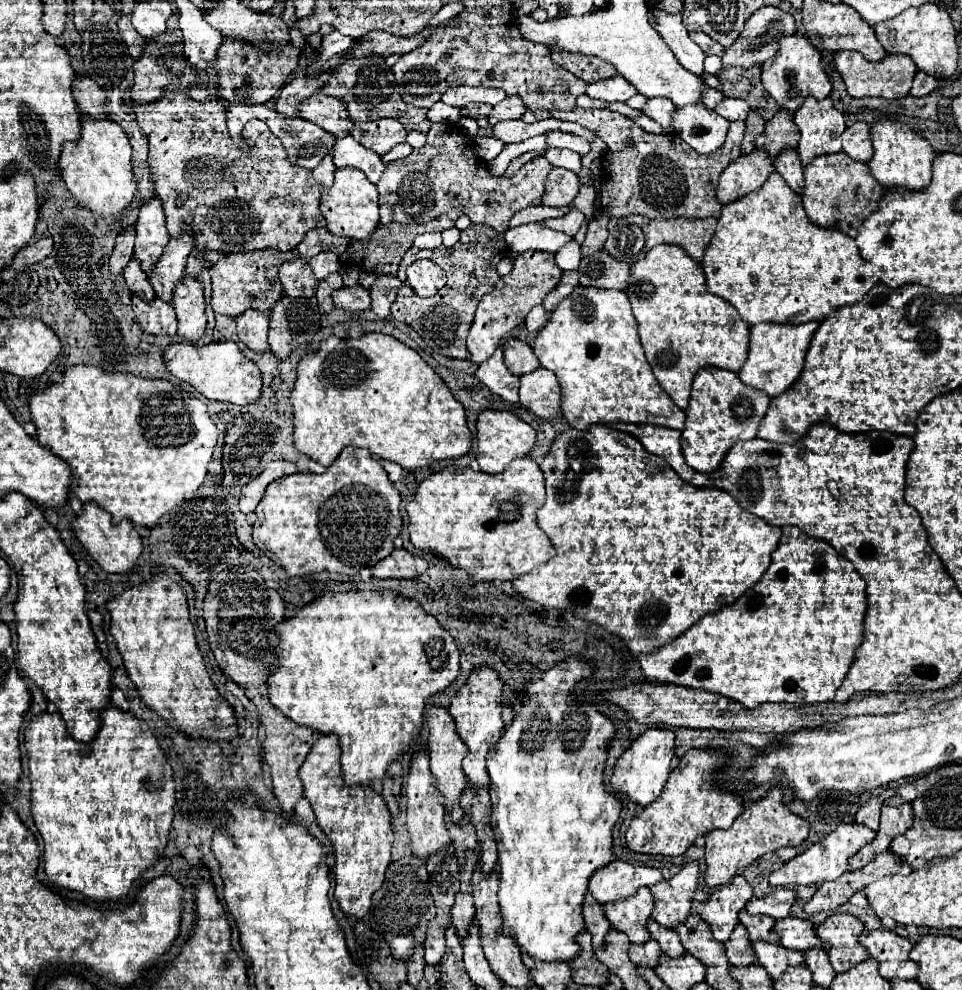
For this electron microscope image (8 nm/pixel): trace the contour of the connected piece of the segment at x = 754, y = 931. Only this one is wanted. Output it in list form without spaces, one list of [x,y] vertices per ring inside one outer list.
[[[748,911],[740,913],[740,923],[748,929],[750,941],[766,941],[766,943],[780,943],[780,937],[774,933],[776,919],[772,917],[760,917],[760,915],[750,915]]]

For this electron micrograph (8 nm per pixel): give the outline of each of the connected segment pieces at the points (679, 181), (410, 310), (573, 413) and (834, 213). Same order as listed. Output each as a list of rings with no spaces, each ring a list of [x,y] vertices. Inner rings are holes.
[[[574,107],[570,111],[556,111],[554,109],[554,111],[550,111],[550,115],[554,119],[580,123],[582,127],[594,131],[608,145],[608,151],[602,155],[602,183],[600,183],[602,211],[598,209],[596,217],[588,223],[586,241],[582,243],[582,257],[590,257],[592,253],[598,253],[600,249],[604,249],[604,241],[608,239],[608,221],[612,217],[628,217],[628,215],[634,215],[634,213],[636,215],[644,215],[648,219],[670,219],[670,217],[704,219],[704,217],[720,217],[722,205],[716,201],[716,185],[718,185],[720,173],[730,163],[738,161],[738,157],[740,157],[740,143],[742,143],[744,129],[746,129],[744,121],[730,123],[728,137],[726,137],[724,145],[718,151],[714,151],[712,155],[700,155],[686,141],[680,141],[678,133],[666,133],[666,135],[648,133],[642,127],[638,127],[630,117],[624,117],[624,115],[620,115],[616,111],[610,111],[610,109],[582,109],[582,107]]]
[[[470,225],[462,231],[460,241],[450,249],[444,245],[432,251],[410,247],[402,257],[400,267],[408,267],[418,259],[430,259],[446,271],[448,285],[440,289],[434,297],[422,299],[414,295],[414,291],[408,289],[407,282],[404,282],[396,301],[392,303],[390,317],[384,321],[378,319],[366,323],[364,329],[392,335],[404,345],[412,347],[444,379],[454,397],[496,397],[474,377],[474,371],[478,367],[468,361],[466,333],[474,321],[476,305],[486,293],[494,289],[496,281],[500,279],[496,265],[504,259],[504,253],[508,253],[508,247],[504,245],[504,233],[496,233],[496,229],[492,229],[490,225]]]
[[[578,287],[570,297],[566,297],[550,315],[546,327],[538,333],[534,341],[534,355],[540,365],[552,371],[562,387],[562,411],[570,427],[588,431],[596,423],[636,423],[636,425],[660,425],[682,431],[686,423],[686,413],[668,397],[668,393],[658,385],[640,345],[638,323],[632,315],[628,295],[618,289],[594,289]]]
[[[846,153],[820,155],[804,167],[804,193],[802,203],[808,219],[824,229],[836,229],[848,237],[856,237],[860,225],[868,215],[878,209],[884,189],[874,181],[866,163],[852,161]]]

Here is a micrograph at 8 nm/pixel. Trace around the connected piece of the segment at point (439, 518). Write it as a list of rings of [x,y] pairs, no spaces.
[[[530,457],[512,461],[500,475],[488,475],[472,467],[444,467],[422,481],[414,499],[406,505],[410,517],[410,541],[416,549],[442,557],[450,565],[464,569],[474,581],[512,581],[554,557],[550,539],[536,525],[536,513],[544,503],[544,497],[544,475]]]

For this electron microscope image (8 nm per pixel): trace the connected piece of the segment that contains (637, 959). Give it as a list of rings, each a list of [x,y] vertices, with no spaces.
[[[650,939],[648,943],[644,945],[632,945],[630,947],[630,959],[636,963],[636,965],[648,965],[648,967],[656,967],[658,961],[660,961],[660,945]]]

